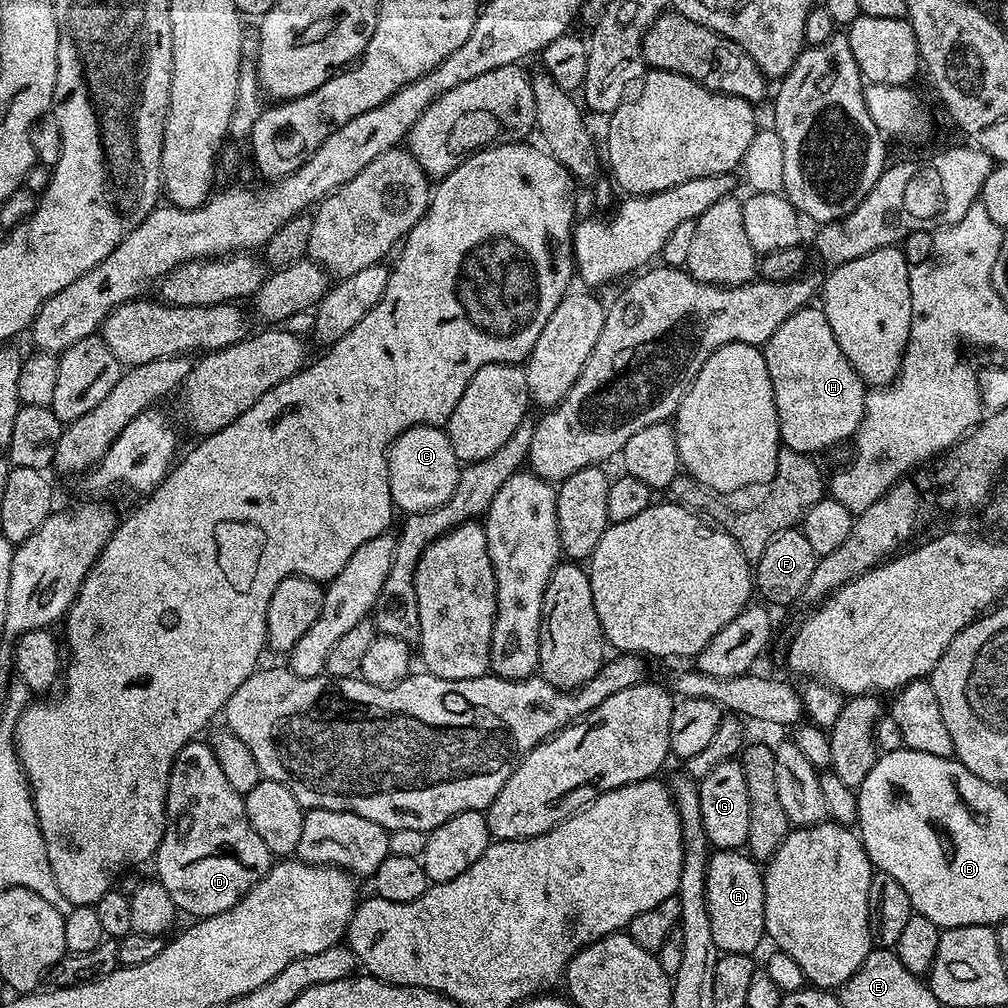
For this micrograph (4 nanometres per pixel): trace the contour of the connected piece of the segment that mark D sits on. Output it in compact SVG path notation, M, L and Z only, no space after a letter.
M200 738L191 740L174 758L168 779L168 823L164 825L164 837L154 857L155 875L160 884L170 890L177 909L181 913L189 912L192 918L216 916L230 910L274 863L272 851L254 834L254 826L250 826L246 818L244 796L230 786L211 743L202 741Z

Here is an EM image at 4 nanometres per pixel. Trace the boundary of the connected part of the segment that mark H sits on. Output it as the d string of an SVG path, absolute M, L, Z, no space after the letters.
M823 307L799 308L790 314L762 345L762 351L766 370L770 370L783 447L817 454L855 437L864 417L866 385L842 354Z

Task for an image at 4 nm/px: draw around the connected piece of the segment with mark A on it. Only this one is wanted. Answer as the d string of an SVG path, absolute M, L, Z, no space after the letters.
M716 850L709 855L708 869L706 870L706 898L708 899L708 909L710 910L710 931L714 933L714 942L720 947L721 953L730 954L752 954L760 943L765 943L766 933L764 930L764 877L762 868L751 856L740 850Z

